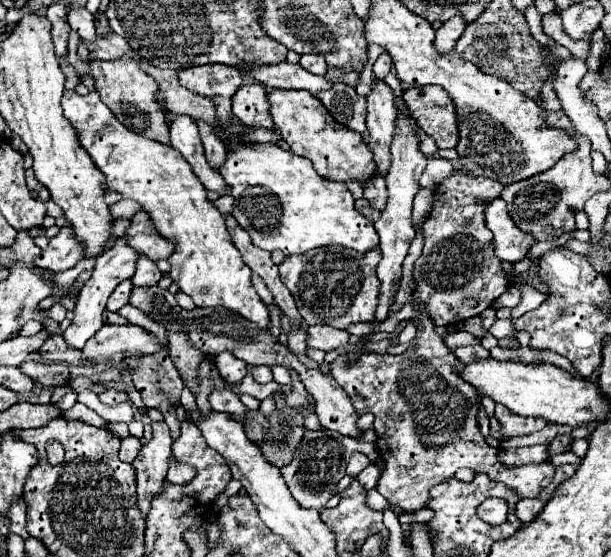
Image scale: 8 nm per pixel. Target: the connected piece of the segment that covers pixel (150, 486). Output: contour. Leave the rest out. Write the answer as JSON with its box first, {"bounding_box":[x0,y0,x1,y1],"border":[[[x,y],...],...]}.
{"bounding_box":[131,423,171,517],"border":[[[153,423],[153,435],[147,445],[141,447],[139,457],[131,463],[135,469],[137,483],[137,505],[147,517],[151,509],[151,499],[159,495],[165,483],[171,457],[171,435],[167,423]]]}

